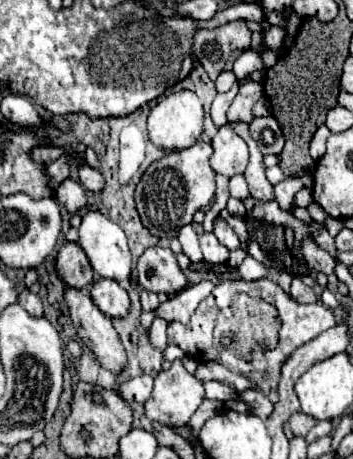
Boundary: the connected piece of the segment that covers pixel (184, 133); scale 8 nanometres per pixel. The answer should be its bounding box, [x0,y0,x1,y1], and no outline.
[147,90,203,150]

